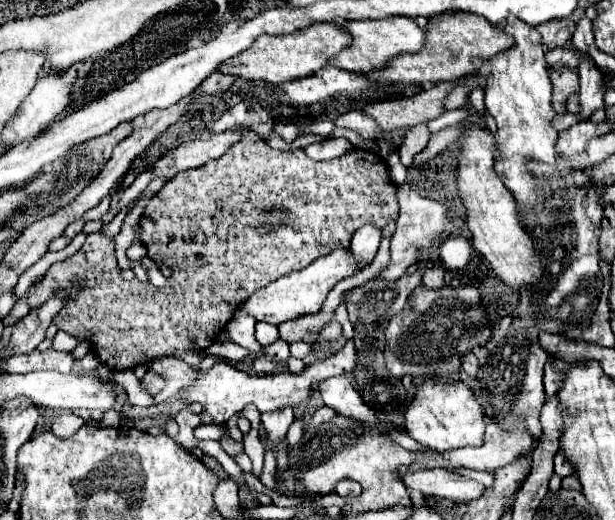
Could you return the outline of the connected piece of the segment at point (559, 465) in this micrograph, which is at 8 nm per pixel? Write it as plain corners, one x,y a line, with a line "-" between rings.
560,451
560,455
554,457
554,473
556,473
558,477
568,477
570,473
574,473
574,471
572,471
572,465
564,459
562,451

